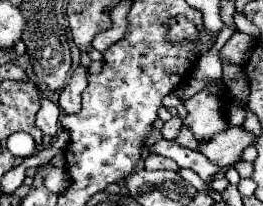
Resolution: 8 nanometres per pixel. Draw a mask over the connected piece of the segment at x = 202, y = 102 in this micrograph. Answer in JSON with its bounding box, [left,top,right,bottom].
[183,89,229,141]

